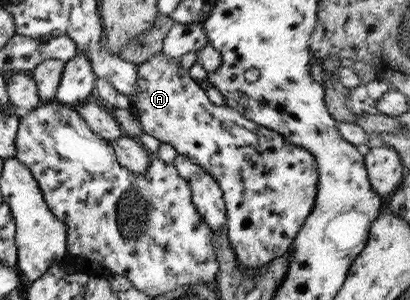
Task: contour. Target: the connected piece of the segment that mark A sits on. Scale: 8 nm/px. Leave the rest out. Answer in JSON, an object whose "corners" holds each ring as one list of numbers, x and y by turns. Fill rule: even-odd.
{"corners":[[161,50,159,53,149,57,144,63,140,63,136,68,136,93,134,97,129,98,131,103,131,111,136,115,141,122,141,126,145,133,153,138,157,138,159,142,166,142,170,144,181,156,188,156,191,163,203,167,207,173,211,174,213,178,219,183,222,190,222,197,226,206,226,227,228,230,227,236,230,242,230,247,233,249,237,260,244,268,244,271,255,271,265,266,271,260,282,257,290,252,292,242,295,235,299,230,299,227,305,222,307,215,311,212,313,203,316,197,316,182,318,179,319,171,317,171,317,165,315,165,315,157,304,148,291,144,282,134,269,130,264,126,255,124,252,120,245,118,238,110,233,110,229,105,217,106,205,95,206,89,202,83,197,82,189,73,183,70,181,63,168,59,168,56]]}

